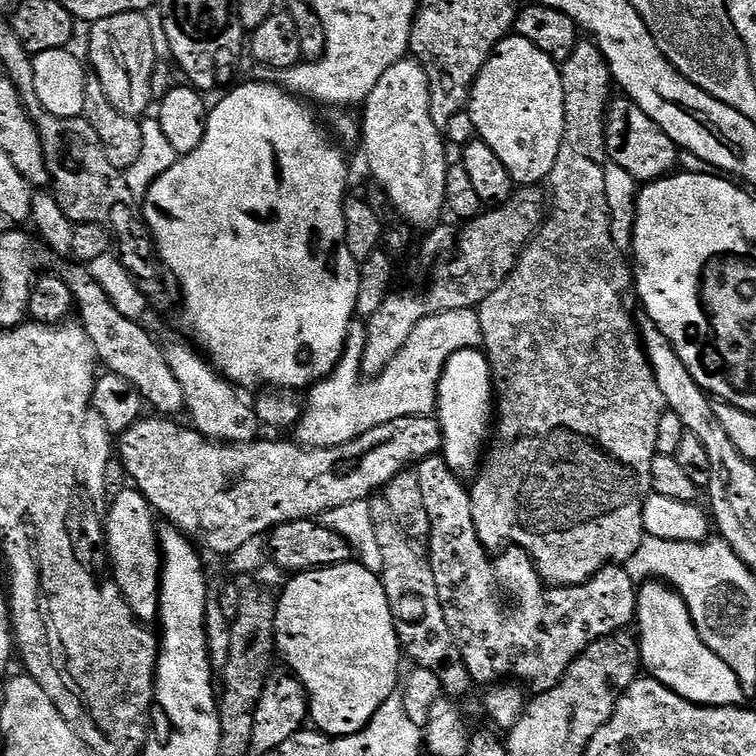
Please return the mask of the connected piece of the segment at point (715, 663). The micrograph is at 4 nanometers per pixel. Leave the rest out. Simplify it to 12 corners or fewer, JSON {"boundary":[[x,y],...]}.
{"boundary":[[671,584],[639,585],[651,679],[708,708],[745,703]]}

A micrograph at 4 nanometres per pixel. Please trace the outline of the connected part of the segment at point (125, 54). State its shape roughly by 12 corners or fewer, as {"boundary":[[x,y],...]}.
{"boundary":[[114,14],[91,25],[88,60],[127,116],[153,107],[158,63],[151,19]]}

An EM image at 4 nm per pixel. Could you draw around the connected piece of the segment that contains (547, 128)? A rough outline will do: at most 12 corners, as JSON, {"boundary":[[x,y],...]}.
{"boundary":[[505,36],[466,110],[513,185],[547,181],[564,133],[557,61]]}

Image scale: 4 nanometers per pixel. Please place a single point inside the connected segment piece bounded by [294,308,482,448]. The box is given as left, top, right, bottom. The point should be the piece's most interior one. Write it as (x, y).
(339, 408)

